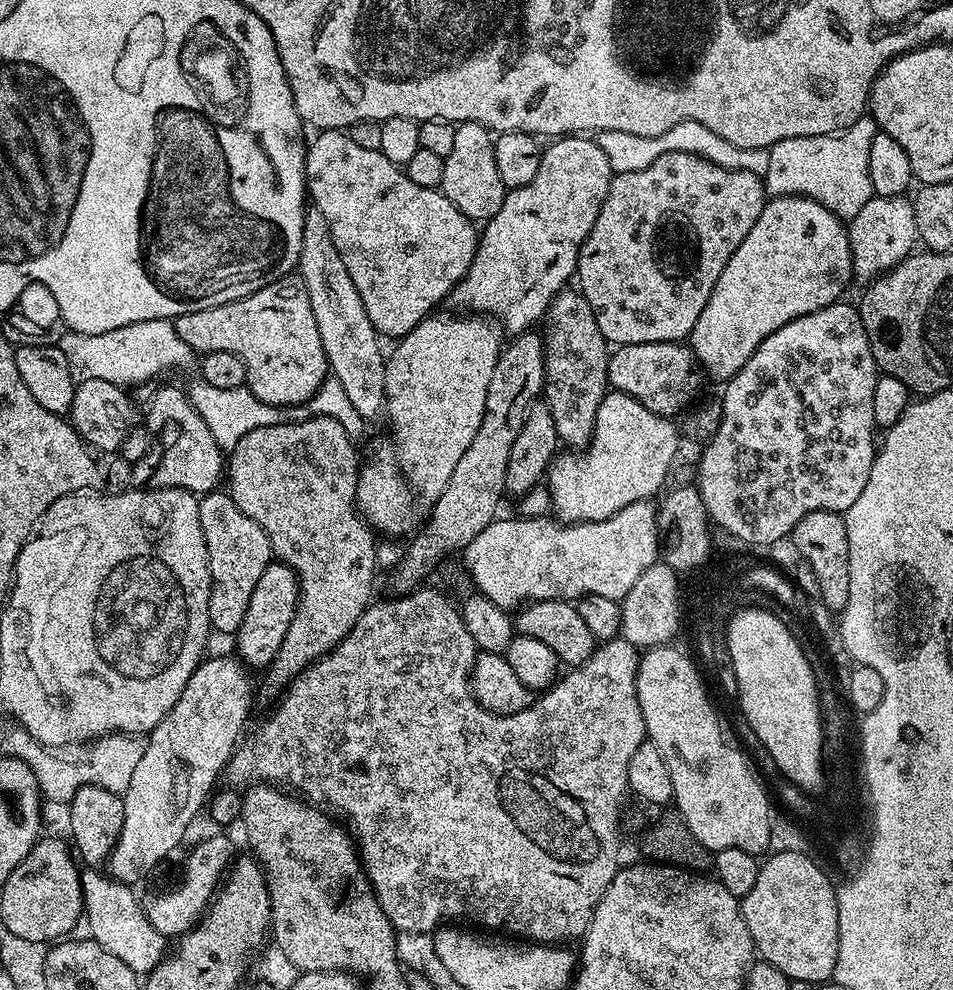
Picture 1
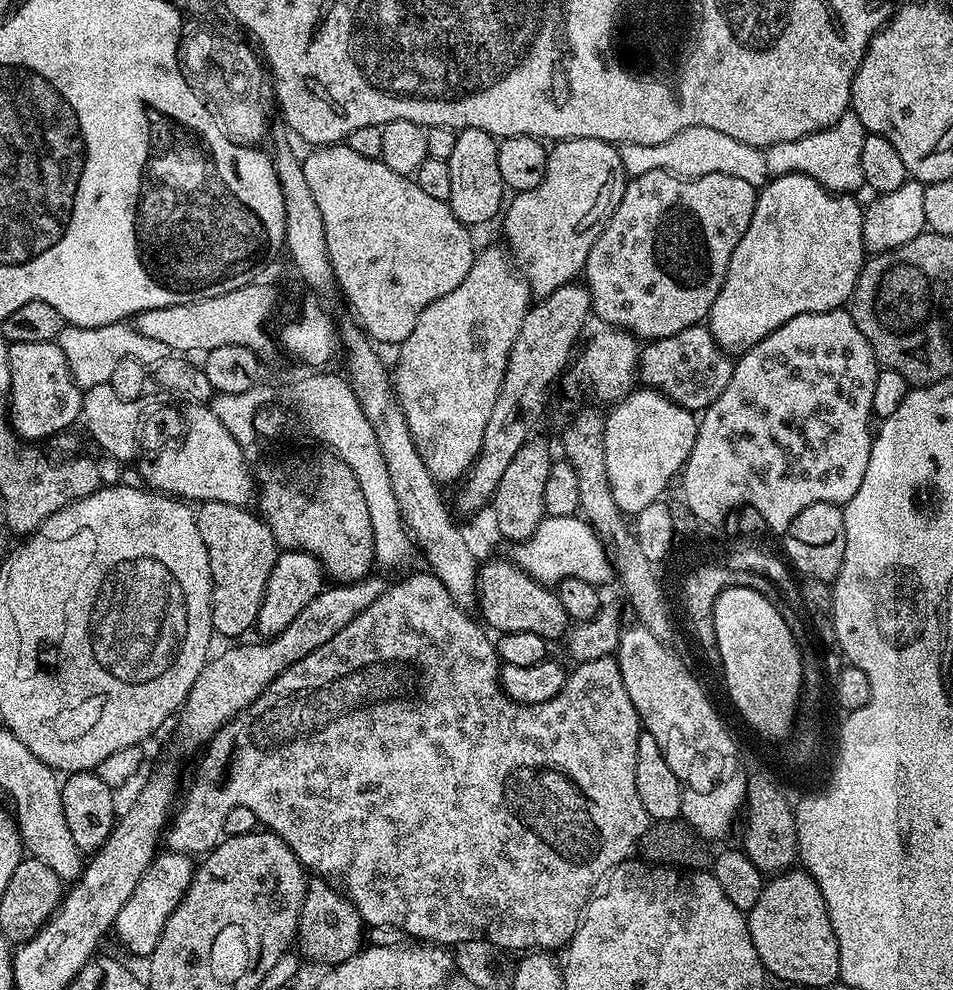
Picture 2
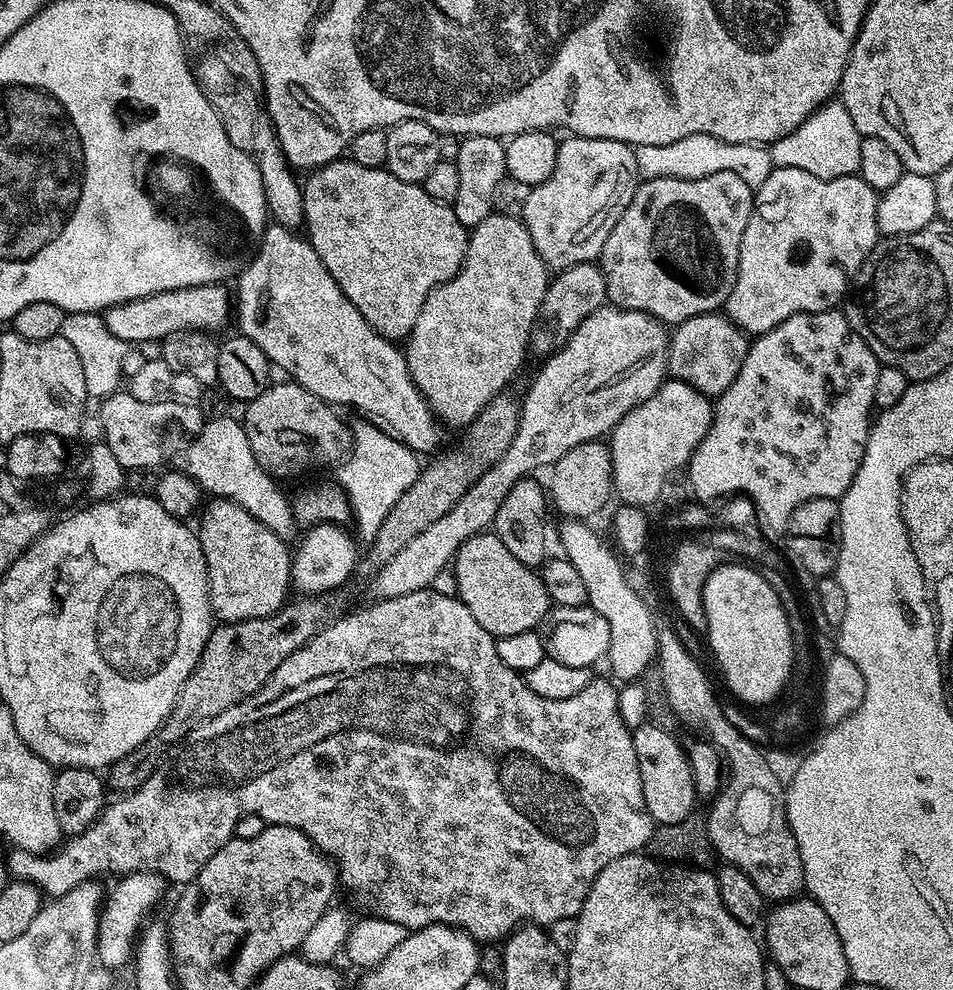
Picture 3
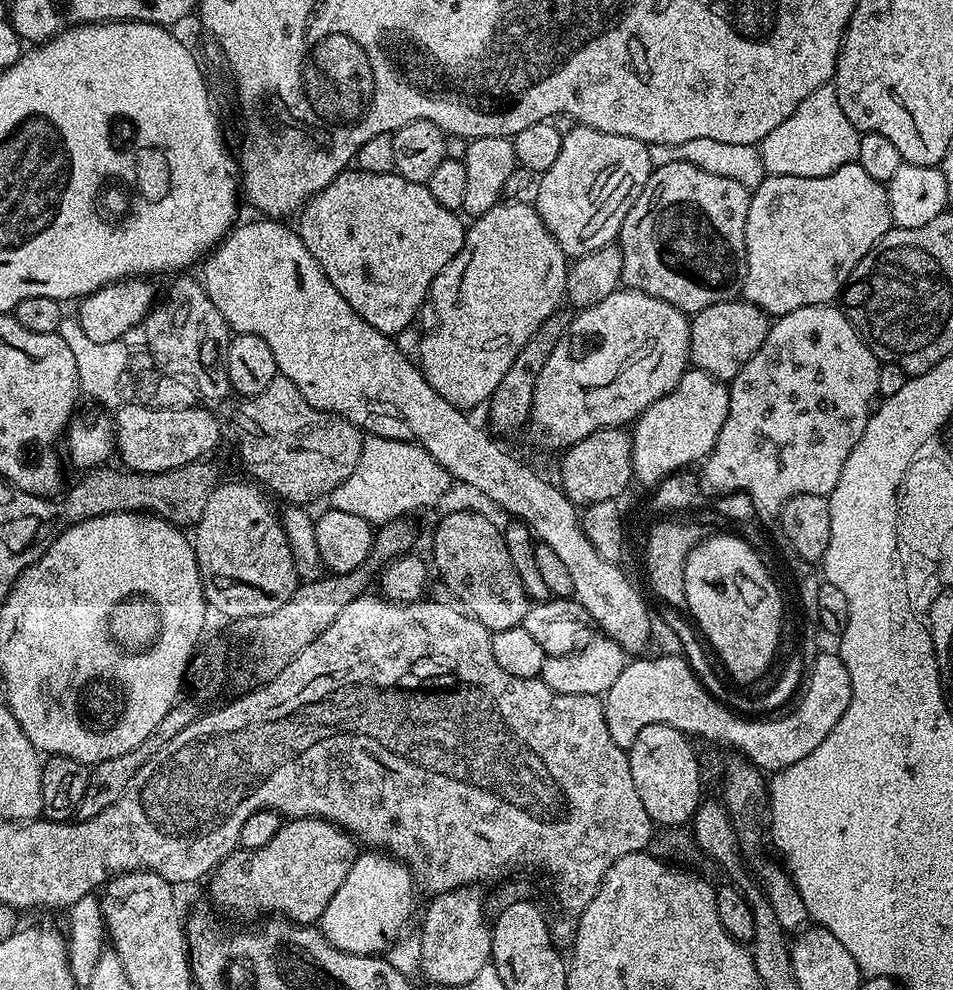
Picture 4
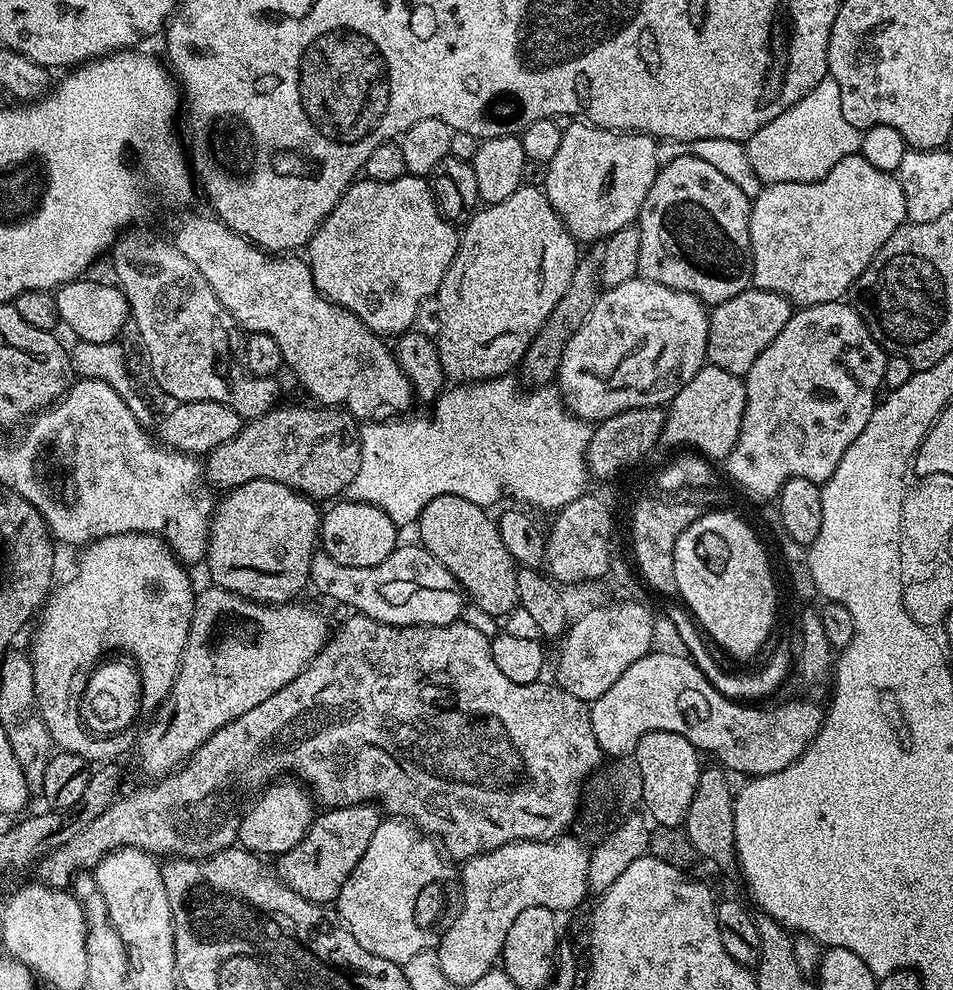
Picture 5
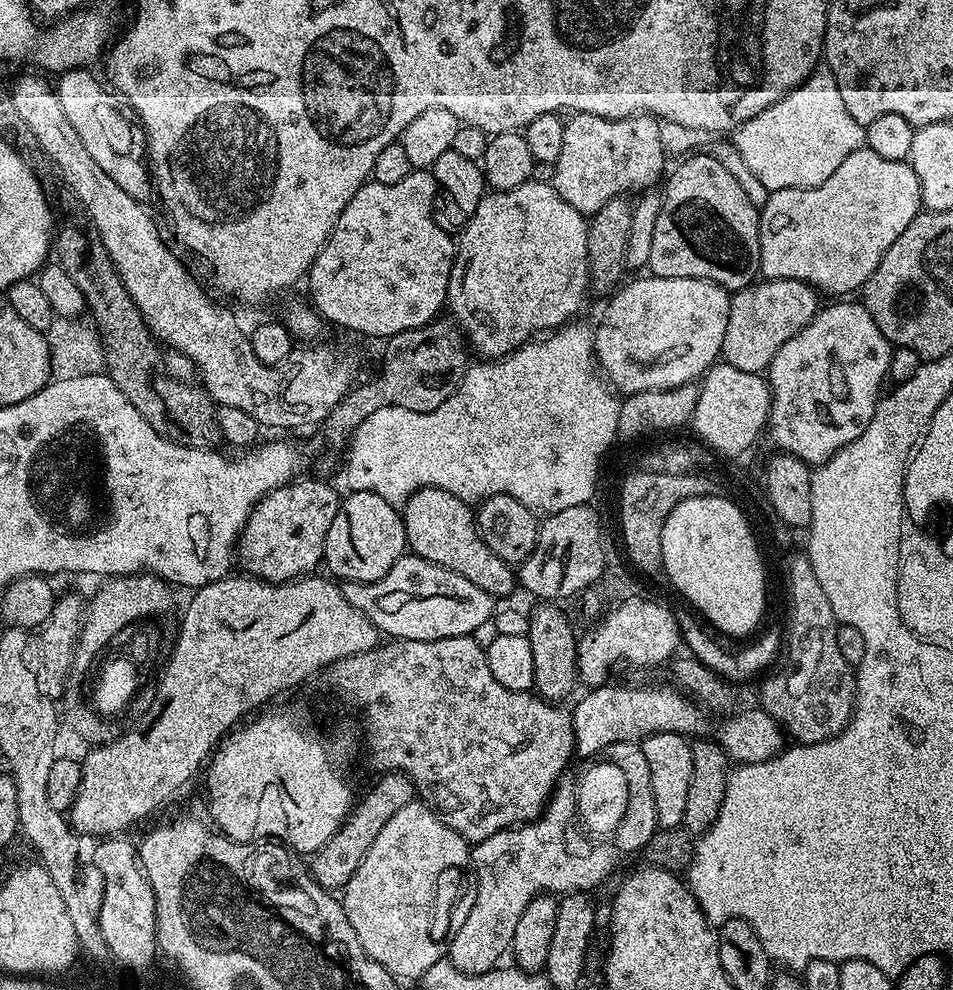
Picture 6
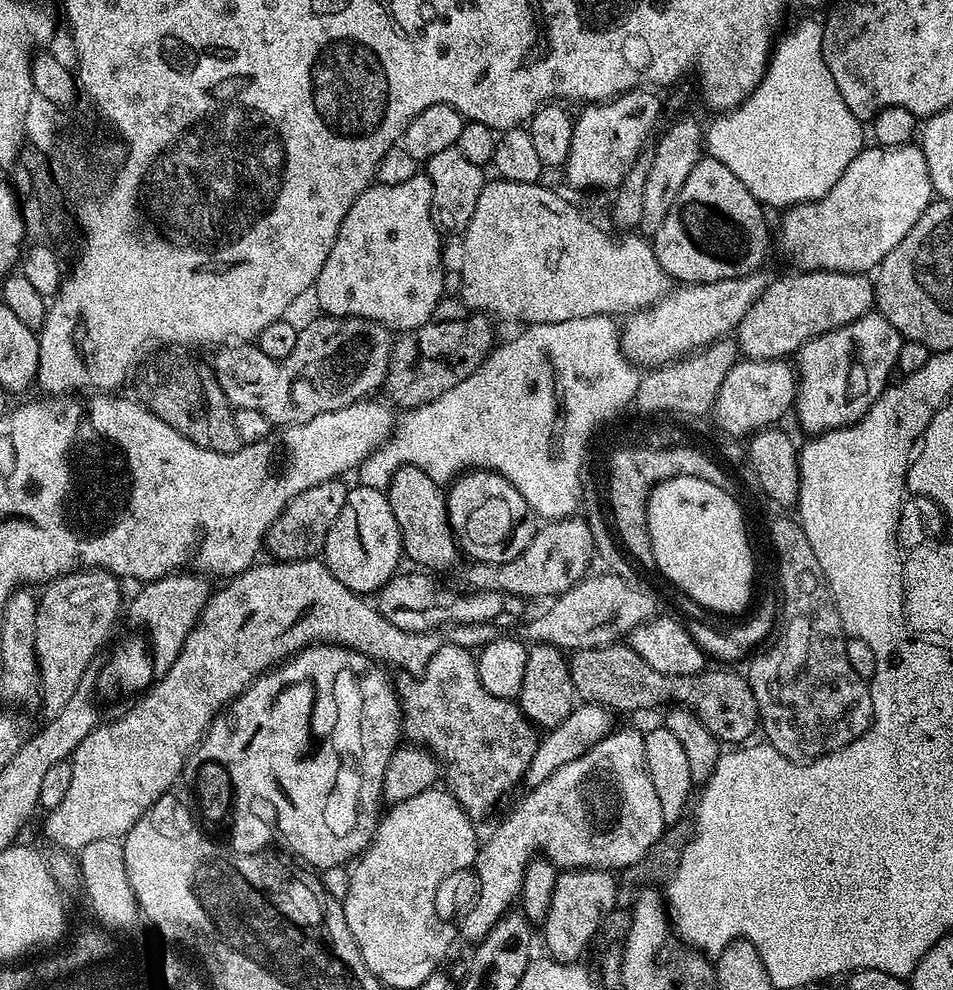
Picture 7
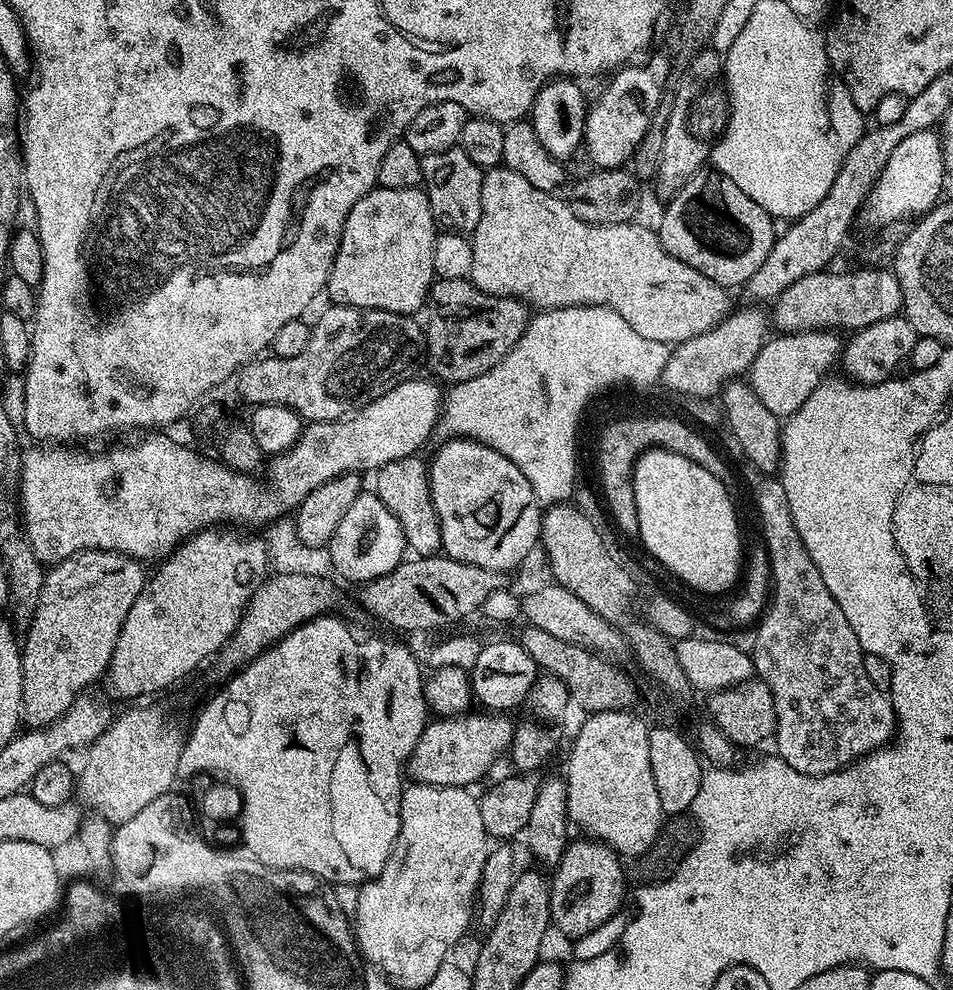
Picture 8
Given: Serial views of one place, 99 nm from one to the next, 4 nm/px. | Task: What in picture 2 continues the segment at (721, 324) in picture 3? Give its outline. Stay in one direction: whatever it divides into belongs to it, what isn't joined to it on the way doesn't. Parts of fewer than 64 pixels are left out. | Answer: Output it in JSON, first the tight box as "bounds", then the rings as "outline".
{"bounds":[638,326,734,414],"outline":[[[707,326],[687,328],[670,338],[645,343],[640,349],[638,376],[647,387],[668,396],[693,414],[703,413],[730,386],[734,360],[723,352]]]}

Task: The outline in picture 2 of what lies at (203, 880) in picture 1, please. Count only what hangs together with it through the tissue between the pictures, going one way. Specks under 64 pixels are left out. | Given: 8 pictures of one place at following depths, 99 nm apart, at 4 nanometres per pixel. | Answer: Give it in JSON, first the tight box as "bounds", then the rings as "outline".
{"bounds":[114,851,194,957],"outline":[[[161,851],[150,862],[148,869],[138,878],[138,886],[134,886],[134,894],[126,898],[126,906],[118,914],[114,925],[114,936],[121,940],[136,956],[151,957],[154,946],[158,946],[158,938],[174,910],[182,902],[186,890],[192,881],[194,871],[193,857],[181,852]]]}

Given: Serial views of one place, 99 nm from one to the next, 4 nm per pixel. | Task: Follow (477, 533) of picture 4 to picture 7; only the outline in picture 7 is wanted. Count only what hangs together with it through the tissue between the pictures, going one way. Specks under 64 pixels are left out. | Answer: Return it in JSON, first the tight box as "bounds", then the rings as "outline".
{"bounds":[386,465,458,570],"outline":[[[406,465],[392,475],[386,495],[390,510],[394,510],[394,522],[398,522],[400,546],[405,557],[413,560],[413,565],[424,570],[444,568],[456,560],[458,543],[448,521],[448,498],[445,489],[430,478],[418,466]]]}

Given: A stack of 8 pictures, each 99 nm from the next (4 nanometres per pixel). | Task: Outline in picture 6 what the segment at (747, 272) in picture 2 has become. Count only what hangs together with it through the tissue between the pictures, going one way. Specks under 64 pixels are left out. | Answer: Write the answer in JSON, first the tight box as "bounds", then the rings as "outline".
{"bounds":[759,146,922,298],"outline":[[[866,146],[859,148],[854,150],[854,154],[850,154],[850,158],[846,158],[846,162],[842,162],[842,166],[838,166],[838,170],[834,170],[834,174],[830,174],[830,178],[826,178],[826,182],[822,182],[822,186],[817,188],[787,188],[786,190],[769,192],[767,202],[760,209],[759,275],[766,280],[806,282],[810,287],[815,288],[817,293],[823,294],[825,297],[827,297],[826,295],[832,296],[828,298],[844,298],[847,297],[844,296],[847,292],[859,293],[863,289],[864,283],[870,278],[870,274],[874,274],[874,270],[878,270],[878,262],[882,262],[886,250],[890,250],[890,246],[894,246],[894,242],[898,242],[898,234],[902,234],[902,230],[906,230],[906,226],[910,226],[910,222],[920,211],[922,211],[922,205],[920,203],[918,174],[914,174],[912,165],[903,160],[881,158],[878,154],[874,154],[874,150],[870,150]]]}

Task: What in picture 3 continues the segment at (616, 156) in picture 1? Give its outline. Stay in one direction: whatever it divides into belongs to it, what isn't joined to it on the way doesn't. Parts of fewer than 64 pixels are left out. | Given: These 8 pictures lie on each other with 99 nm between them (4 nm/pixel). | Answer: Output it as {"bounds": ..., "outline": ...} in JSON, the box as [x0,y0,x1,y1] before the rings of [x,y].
{"bounds":[635,134,773,190],"outline":[[[690,134],[690,138],[678,138],[666,146],[635,146],[636,174],[641,181],[654,178],[710,178],[710,174],[733,172],[754,190],[770,178],[773,170],[772,153],[759,144],[735,144],[722,142],[710,134]]]}

